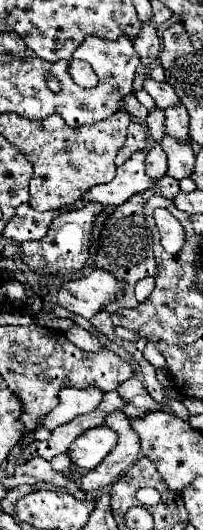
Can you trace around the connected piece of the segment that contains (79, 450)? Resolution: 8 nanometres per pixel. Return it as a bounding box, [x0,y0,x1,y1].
[69,425,117,471]

